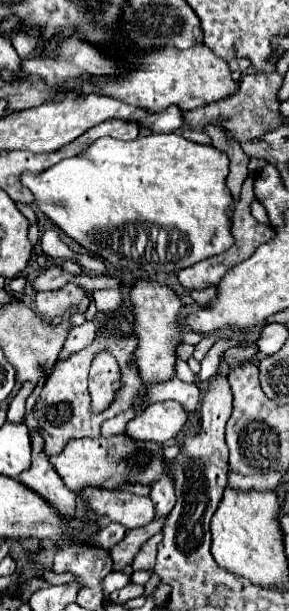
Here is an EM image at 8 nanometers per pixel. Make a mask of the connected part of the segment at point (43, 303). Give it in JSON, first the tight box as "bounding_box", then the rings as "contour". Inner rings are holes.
{"bounding_box":[34,284,88,318],"contour":[[[66,284],[56,292],[38,292],[34,304],[38,314],[42,314],[44,318],[56,318],[56,316],[64,316],[64,312],[72,304],[76,304],[80,312],[84,312],[88,308],[88,298],[84,296],[82,288],[78,288],[76,284]]]}

